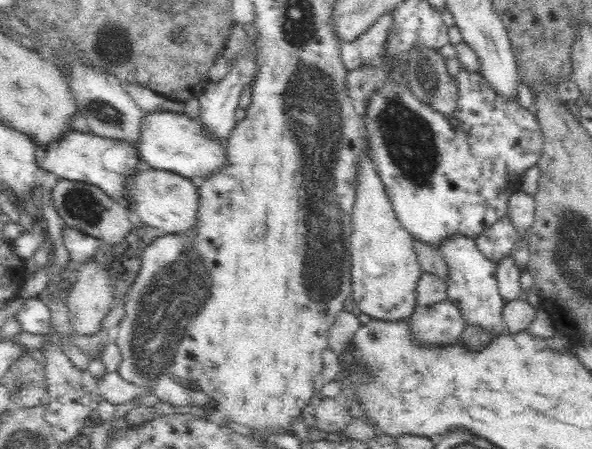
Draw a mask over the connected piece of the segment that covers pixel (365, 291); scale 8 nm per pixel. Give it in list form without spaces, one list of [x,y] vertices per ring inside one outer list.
[[[367,158],[362,160],[351,239],[353,296],[357,310],[372,319],[412,316],[418,280],[422,274],[412,247],[412,236],[398,223],[380,177]]]

